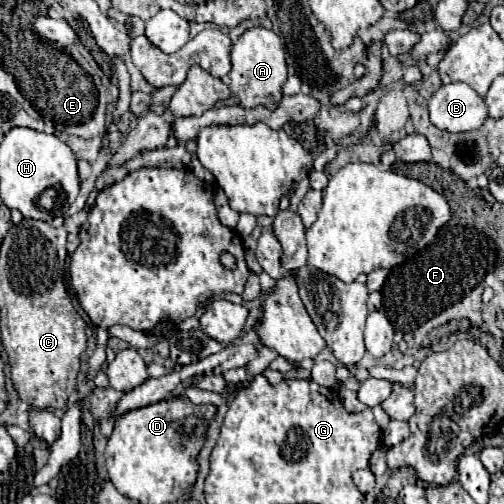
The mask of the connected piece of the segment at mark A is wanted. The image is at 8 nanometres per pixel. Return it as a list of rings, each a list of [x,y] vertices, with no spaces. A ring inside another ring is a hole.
[[[249,28],[231,50],[231,72],[229,72],[229,90],[239,98],[243,108],[265,106],[275,110],[281,102],[281,88],[287,80],[287,64],[285,64],[285,48],[281,38],[267,28]]]

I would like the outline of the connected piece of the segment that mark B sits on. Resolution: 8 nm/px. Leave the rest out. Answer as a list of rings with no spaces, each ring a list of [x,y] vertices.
[[[463,82],[441,86],[429,100],[431,122],[447,132],[471,132],[487,118],[485,100]]]

